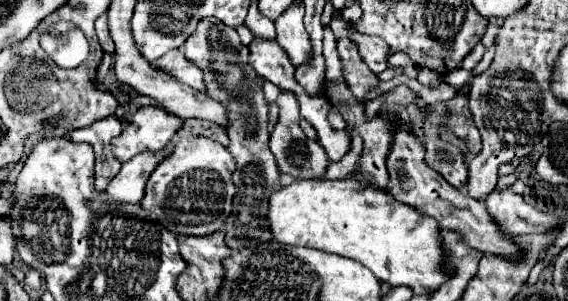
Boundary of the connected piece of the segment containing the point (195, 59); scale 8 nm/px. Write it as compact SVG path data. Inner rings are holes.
M216 17L200 19L196 33L192 33L180 49L190 63L196 63L196 67L204 71L206 95L212 95L212 99L220 99L220 103L228 107L228 127L224 129L230 137L228 151L232 153L238 169L232 173L236 195L232 201L232 219L228 223L226 243L234 249L242 249L252 247L258 241L268 241L272 239L266 223L268 199L282 185L280 171L268 147L268 101L264 99L264 91L258 83L256 71L252 71L252 65L248 63L250 51L246 45L242 45L236 29L224 25ZM220 29L222 33L216 33Z

